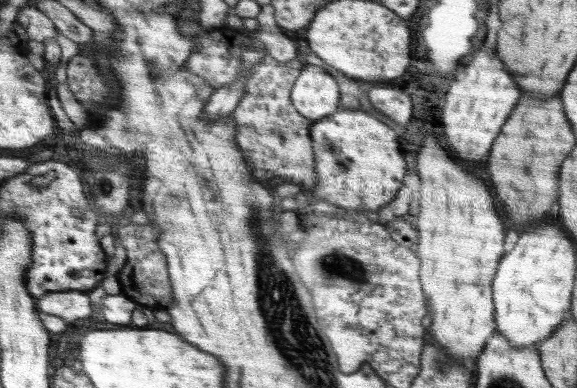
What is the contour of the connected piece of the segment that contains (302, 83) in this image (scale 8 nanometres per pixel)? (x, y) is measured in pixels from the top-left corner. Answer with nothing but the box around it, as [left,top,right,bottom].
[290,63,340,123]

